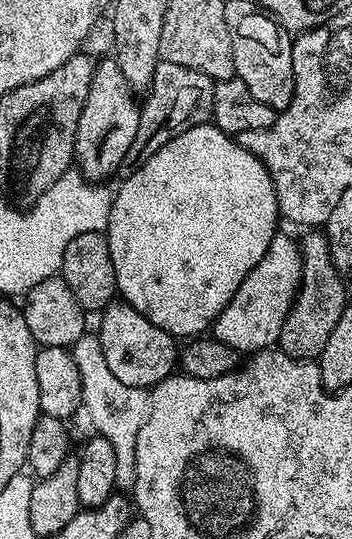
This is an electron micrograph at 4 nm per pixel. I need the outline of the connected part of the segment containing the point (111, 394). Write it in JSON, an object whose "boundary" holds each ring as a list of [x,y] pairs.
{"boundary":[[[88,332],[78,340],[72,347],[72,353],[75,358],[75,365],[78,366],[79,376],[82,378],[83,394],[81,403],[84,411],[86,410],[91,424],[99,435],[106,439],[115,448],[115,476],[116,483],[121,487],[129,487],[135,480],[136,476],[136,444],[138,434],[141,432],[141,427],[145,425],[150,414],[151,395],[142,388],[126,386],[124,382],[115,376],[112,368],[108,364],[105,356],[105,351],[101,344],[99,335]]]}

